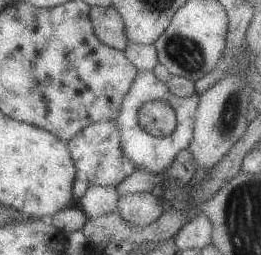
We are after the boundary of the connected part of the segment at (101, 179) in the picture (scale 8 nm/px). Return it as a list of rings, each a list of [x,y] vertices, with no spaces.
[[[115,121],[95,122],[83,127],[79,133],[75,133],[71,139],[66,141],[66,146],[77,174],[87,179],[89,184],[115,187],[135,169],[133,163],[123,155],[121,141],[119,141],[119,129]]]

